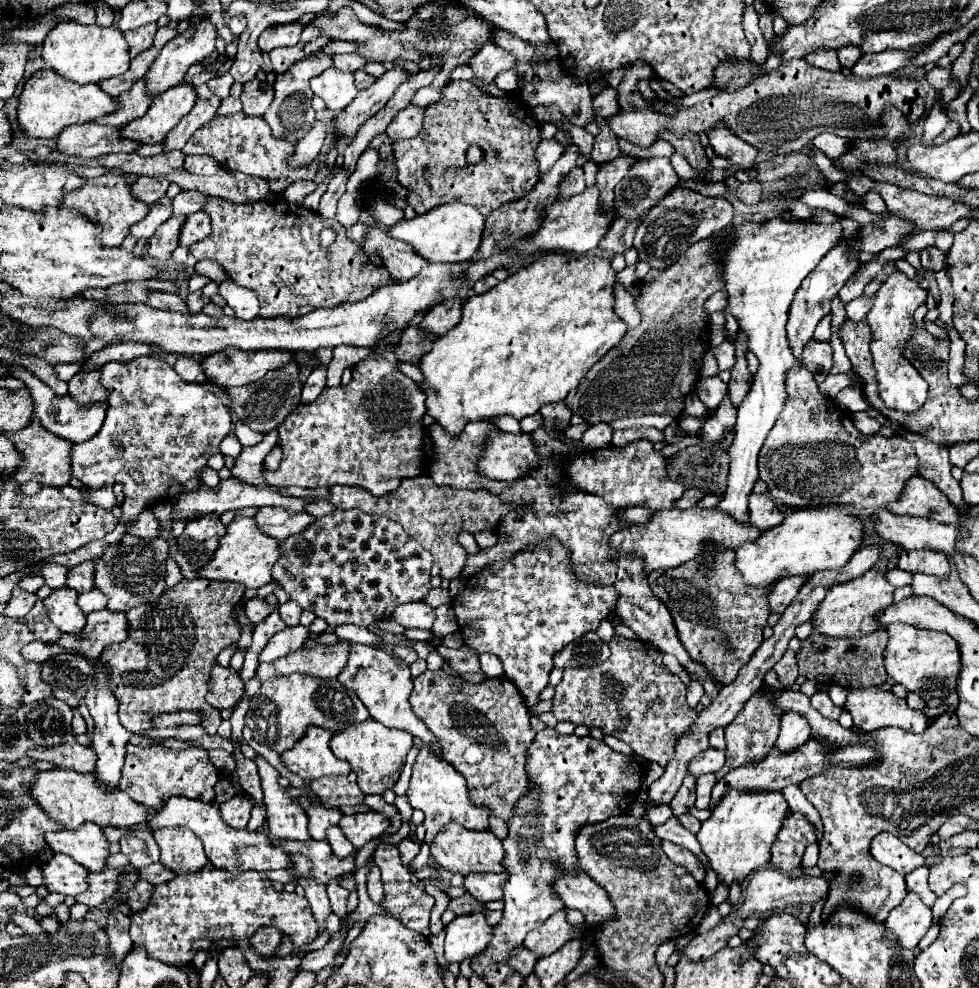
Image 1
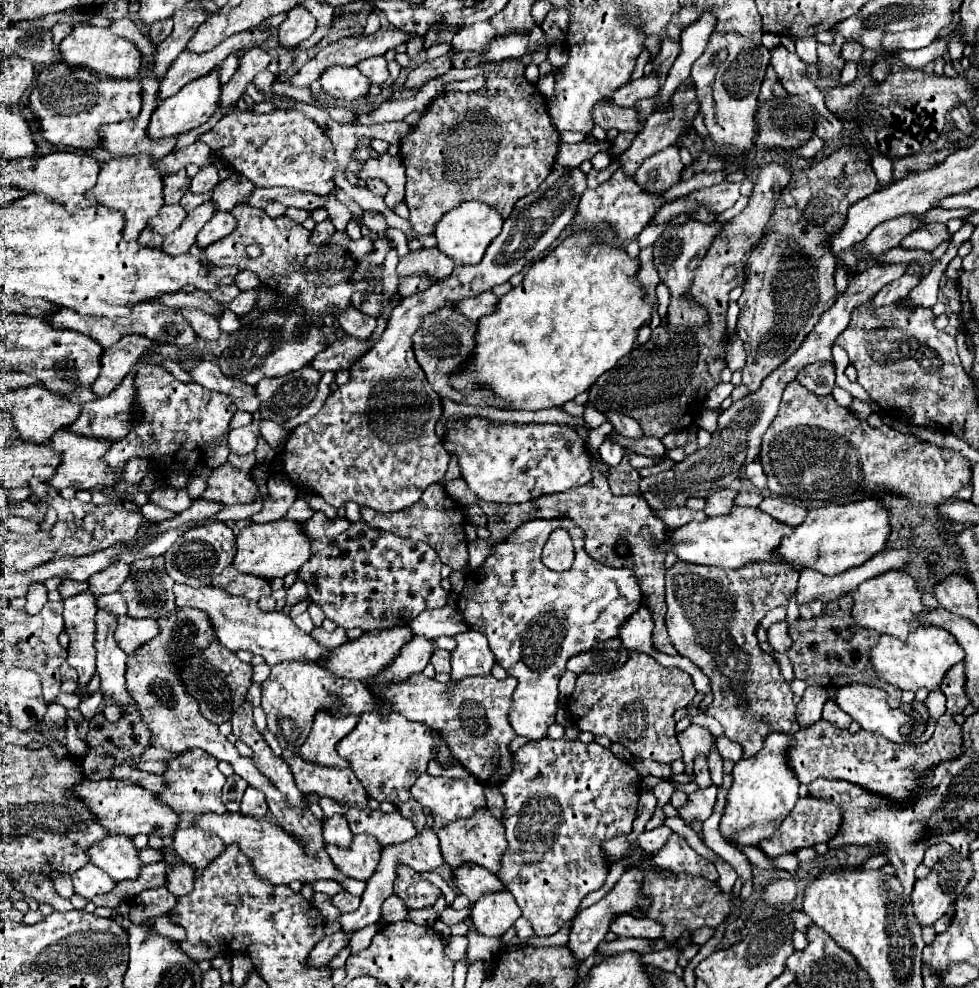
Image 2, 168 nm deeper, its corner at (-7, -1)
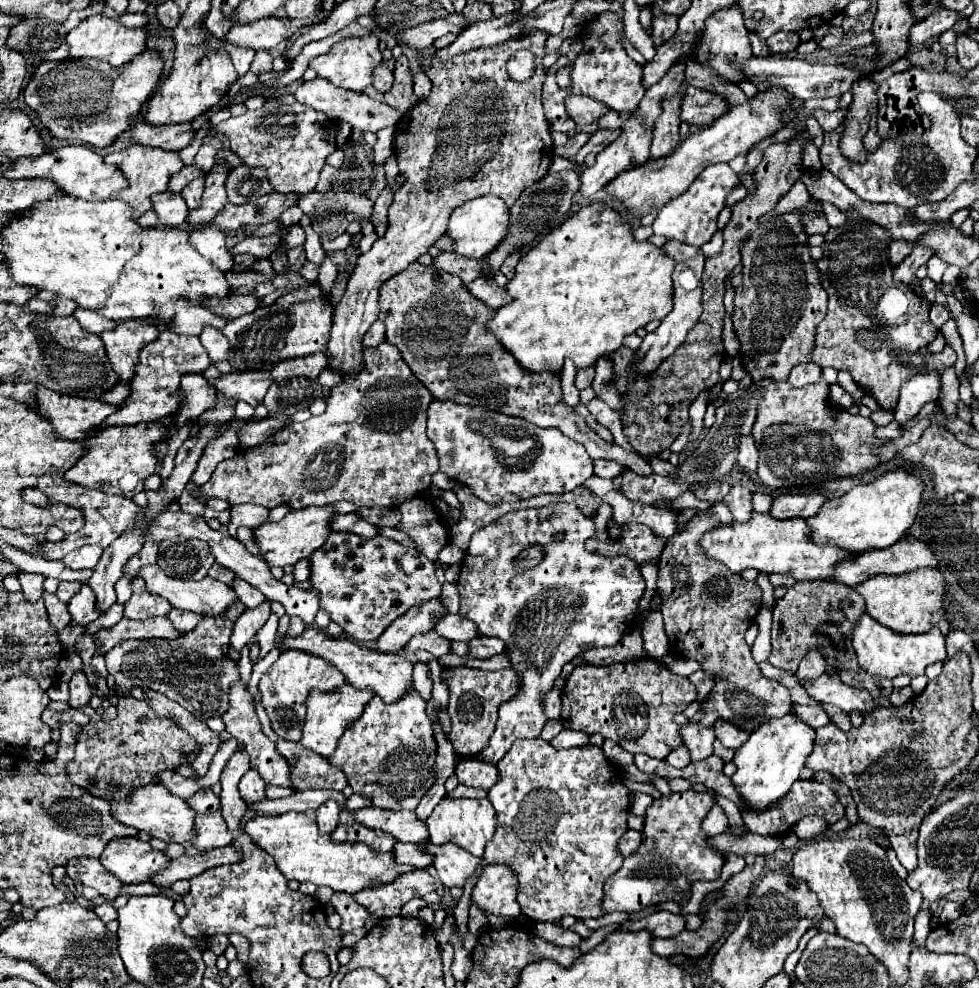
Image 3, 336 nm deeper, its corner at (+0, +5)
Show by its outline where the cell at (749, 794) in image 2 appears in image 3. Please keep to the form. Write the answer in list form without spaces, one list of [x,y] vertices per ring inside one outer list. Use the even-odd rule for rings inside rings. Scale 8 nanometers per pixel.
[[[789,713],[781,719],[765,721],[757,731],[751,733],[747,743],[737,749],[733,759],[737,773],[731,777],[731,781],[749,809],[763,811],[791,789],[805,767],[805,759],[813,751],[813,735],[815,729],[811,729],[797,713]]]

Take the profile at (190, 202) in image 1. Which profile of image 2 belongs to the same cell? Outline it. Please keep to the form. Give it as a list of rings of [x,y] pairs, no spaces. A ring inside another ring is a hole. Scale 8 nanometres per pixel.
[[[234,173],[228,179],[220,181],[216,189],[212,189],[212,203],[216,203],[218,211],[230,211],[238,203],[246,203],[254,185],[248,181],[248,177]]]

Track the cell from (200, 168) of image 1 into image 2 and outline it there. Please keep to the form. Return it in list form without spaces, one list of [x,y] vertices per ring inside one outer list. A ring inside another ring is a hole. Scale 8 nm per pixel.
[[[206,165],[200,169],[200,173],[192,179],[192,185],[190,185],[190,191],[192,193],[208,193],[214,189],[214,185],[220,181],[220,175],[218,175],[218,169],[214,165]]]

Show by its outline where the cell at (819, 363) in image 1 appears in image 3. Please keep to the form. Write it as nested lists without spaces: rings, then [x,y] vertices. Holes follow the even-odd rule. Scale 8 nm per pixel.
[[[799,363],[797,367],[793,367],[789,375],[789,383],[793,387],[803,387],[815,383],[819,377],[821,377],[821,367],[817,367],[815,363]]]

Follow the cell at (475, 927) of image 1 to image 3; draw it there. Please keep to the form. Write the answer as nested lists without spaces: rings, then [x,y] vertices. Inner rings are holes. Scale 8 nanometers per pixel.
[[[487,865],[473,889],[473,901],[479,909],[493,915],[517,917],[521,913],[517,903],[517,875],[505,865]]]

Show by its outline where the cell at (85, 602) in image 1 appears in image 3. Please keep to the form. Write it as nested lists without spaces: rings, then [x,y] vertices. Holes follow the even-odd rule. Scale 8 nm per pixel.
[[[123,573],[121,579],[115,583],[115,591],[117,591],[117,603],[125,603],[131,597],[131,583],[133,583],[133,575]]]

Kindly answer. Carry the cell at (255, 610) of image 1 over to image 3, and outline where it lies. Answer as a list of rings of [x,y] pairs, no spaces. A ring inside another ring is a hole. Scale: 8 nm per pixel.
[[[235,577],[233,583],[231,583],[231,587],[233,587],[237,599],[239,599],[243,605],[247,605],[247,607],[257,607],[257,605],[261,605],[261,603],[265,601],[265,597],[263,597],[257,589],[253,589],[251,585],[247,585],[243,579],[237,579],[237,577]]]

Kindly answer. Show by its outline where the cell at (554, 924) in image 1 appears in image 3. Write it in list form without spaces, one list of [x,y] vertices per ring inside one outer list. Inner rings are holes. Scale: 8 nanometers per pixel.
[[[631,793],[631,813],[633,815],[639,815],[643,817],[645,815],[645,809],[649,807],[653,799],[649,795],[641,795],[641,793]]]

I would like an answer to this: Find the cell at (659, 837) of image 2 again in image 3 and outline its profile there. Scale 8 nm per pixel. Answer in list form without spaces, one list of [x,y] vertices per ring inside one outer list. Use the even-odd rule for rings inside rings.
[[[627,831],[619,841],[617,841],[617,849],[621,851],[621,857],[627,857],[631,853],[635,853],[639,849],[643,841],[643,833],[641,831]]]

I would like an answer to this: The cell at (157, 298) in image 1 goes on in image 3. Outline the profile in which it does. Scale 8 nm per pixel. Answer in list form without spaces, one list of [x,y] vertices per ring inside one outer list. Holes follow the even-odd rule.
[[[205,327],[205,331],[201,333],[199,339],[201,339],[203,347],[207,349],[209,359],[211,359],[213,363],[217,363],[217,361],[227,361],[231,347],[229,347],[229,341],[225,339],[225,335],[223,335],[221,331],[217,331],[215,327]]]

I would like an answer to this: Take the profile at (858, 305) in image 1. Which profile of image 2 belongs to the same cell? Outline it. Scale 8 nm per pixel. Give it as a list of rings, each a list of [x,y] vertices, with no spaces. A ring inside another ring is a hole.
[[[904,275],[896,281],[884,285],[884,289],[880,289],[872,297],[872,301],[870,301],[872,307],[884,307],[884,305],[894,305],[894,303],[902,301],[908,295],[908,291],[918,285],[918,281],[920,281],[920,277],[916,277],[916,275]]]

